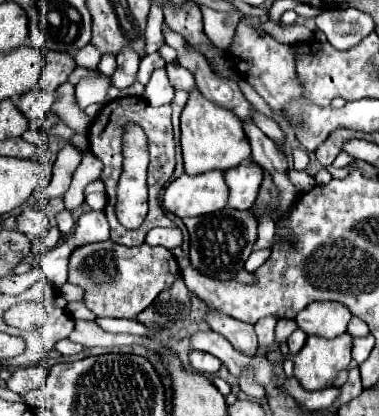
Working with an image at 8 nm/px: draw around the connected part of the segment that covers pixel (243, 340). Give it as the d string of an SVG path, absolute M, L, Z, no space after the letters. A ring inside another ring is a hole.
M209 311L207 313L207 323L213 331L221 333L235 349L247 355L255 355L257 351L257 335L253 331L253 325L237 321L233 317L227 317L219 311Z

